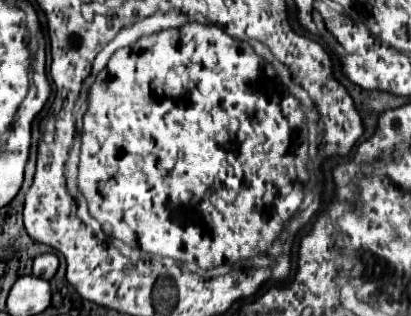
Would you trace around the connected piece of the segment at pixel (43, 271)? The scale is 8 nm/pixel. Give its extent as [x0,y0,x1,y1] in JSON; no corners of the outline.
[34,253,58,279]

